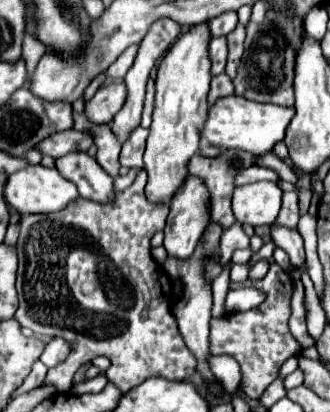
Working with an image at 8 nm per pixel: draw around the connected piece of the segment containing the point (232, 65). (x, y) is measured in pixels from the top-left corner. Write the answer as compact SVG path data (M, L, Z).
M238 23L238 27L228 35L228 65L226 65L226 75L230 79L236 77L236 69L240 63L240 57L244 53L244 27Z

